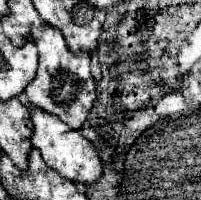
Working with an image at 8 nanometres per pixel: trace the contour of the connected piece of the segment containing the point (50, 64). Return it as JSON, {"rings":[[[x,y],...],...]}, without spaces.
{"rings":[[[44,25],[40,29],[32,29],[32,37],[38,47],[38,53],[40,53],[40,63],[38,63],[36,79],[24,91],[28,105],[60,117],[72,129],[80,129],[96,101],[96,83],[90,75],[88,53],[74,55],[72,51],[68,51],[62,33],[48,25]]]}

